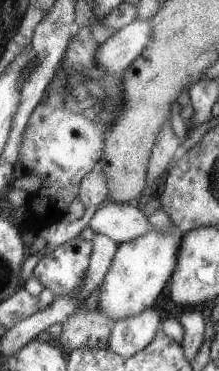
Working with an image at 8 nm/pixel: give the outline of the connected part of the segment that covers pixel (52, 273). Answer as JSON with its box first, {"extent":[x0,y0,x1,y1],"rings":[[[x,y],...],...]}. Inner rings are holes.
{"extent":[34,236,95,297],"rings":[[[78,236],[70,238],[49,256],[38,261],[34,268],[34,277],[42,283],[44,288],[53,291],[55,297],[71,294],[74,289],[80,287],[81,281],[87,276],[94,248],[95,245],[91,241],[85,241]]]}

